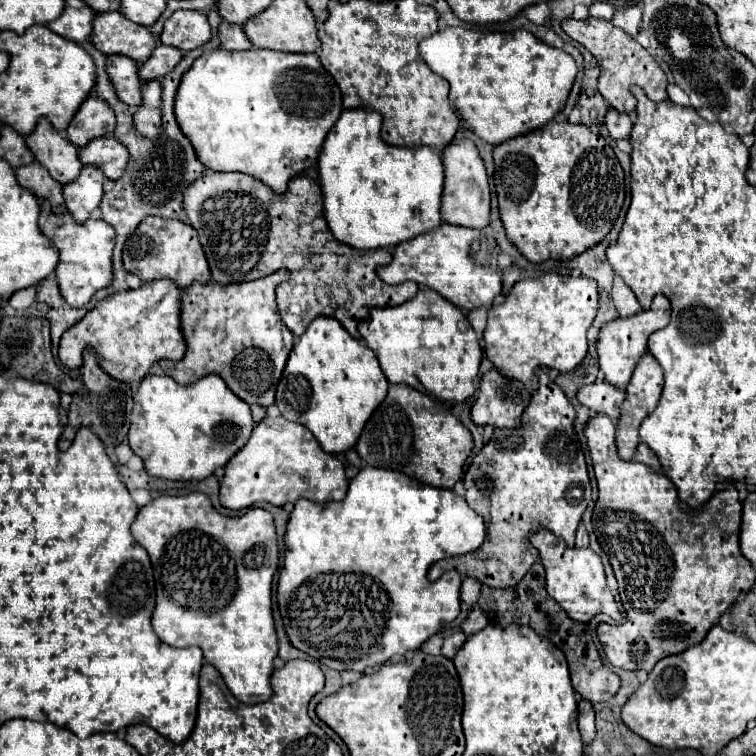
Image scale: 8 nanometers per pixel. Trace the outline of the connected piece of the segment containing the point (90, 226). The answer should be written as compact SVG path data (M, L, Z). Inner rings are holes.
M43 208L39 214L39 230L59 250L59 264L55 268L55 274L61 296L69 306L83 308L97 290L111 284L113 280L111 254L115 244L115 232L107 222L89 218L85 224L77 224L69 214L53 214L49 208Z

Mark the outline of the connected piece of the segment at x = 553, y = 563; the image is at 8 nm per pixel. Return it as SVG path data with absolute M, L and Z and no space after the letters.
M537 530L531 536L531 544L539 550L541 562L547 572L547 592L551 598L559 602L559 606L577 622L589 622L597 614L607 614L613 620L621 620L621 612L617 608L617 602L607 588L605 572L601 558L591 548L569 548L561 538L553 536L549 530Z

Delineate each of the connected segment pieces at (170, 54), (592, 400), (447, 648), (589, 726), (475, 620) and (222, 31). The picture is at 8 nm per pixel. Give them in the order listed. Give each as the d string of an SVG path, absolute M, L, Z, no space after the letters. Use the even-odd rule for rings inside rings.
M159 44L159 46L153 50L153 54L149 56L149 60L139 66L139 78L141 78L143 82L163 78L167 72L171 72L171 68L175 68L175 64L179 64L181 56L183 56L183 54L181 54L177 48Z
M593 382L587 386L581 386L577 392L577 398L583 406L587 406L595 414L607 414L615 422L619 420L619 408L625 400L625 390L615 388L609 382Z
M457 632L457 634L451 634L443 640L443 650L441 654L447 656L447 658L453 658L457 654L457 650L463 646L463 642L467 640L467 636L463 632Z
M579 700L579 730L585 744L589 744L595 738L595 714L593 706L587 700Z
M473 606L471 612L469 612L469 616L463 620L461 630L463 630L467 636L471 636L471 634L479 632L479 630L485 628L485 626L487 626L487 616L485 616L485 612L483 612L479 606Z
M229 22L219 24L219 42L221 42L221 48L225 50L249 50L251 48L251 42L245 36L243 28L237 24L229 24Z

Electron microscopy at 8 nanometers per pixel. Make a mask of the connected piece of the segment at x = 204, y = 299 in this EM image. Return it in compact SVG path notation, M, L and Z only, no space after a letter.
M285 268L273 272L271 276L251 280L251 282L225 284L225 286L209 282L209 284L193 284L191 288L185 288L181 292L181 332L187 344L187 352L179 362L161 360L159 366L163 368L163 372L185 386L195 384L203 376L217 374L225 380L229 390L235 396L239 396L243 402L259 404L263 408L271 406L275 402L275 386L281 378L287 356L293 348L293 334L283 324L275 302L275 288L283 280L289 280L289 272Z

